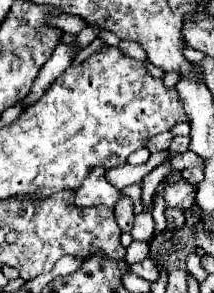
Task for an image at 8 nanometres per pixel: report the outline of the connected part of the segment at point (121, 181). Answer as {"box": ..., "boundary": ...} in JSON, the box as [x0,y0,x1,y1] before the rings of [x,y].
{"box":[105,150,169,188],"boundary":[[[163,150],[163,152],[151,154],[149,162],[143,164],[143,166],[123,164],[123,166],[115,166],[115,168],[107,168],[107,170],[105,170],[105,178],[107,178],[107,182],[113,184],[115,188],[125,188],[125,186],[129,186],[129,184],[141,182],[141,180],[145,178],[145,174],[149,174],[155,166],[159,166],[167,156],[169,156],[169,150]]]}

